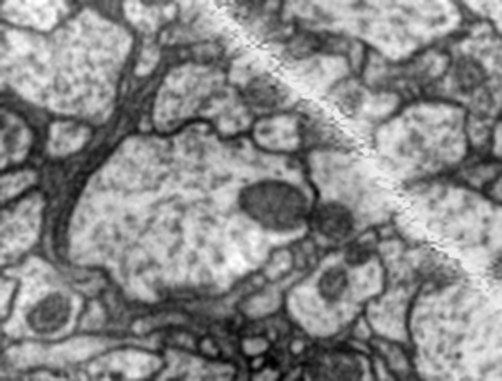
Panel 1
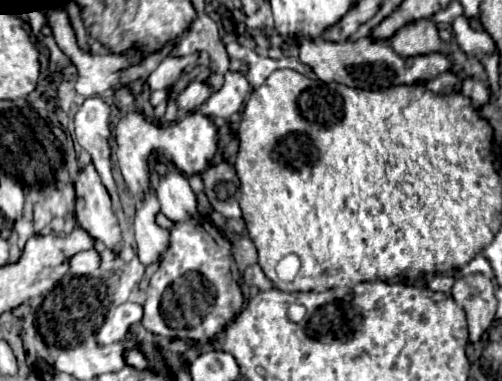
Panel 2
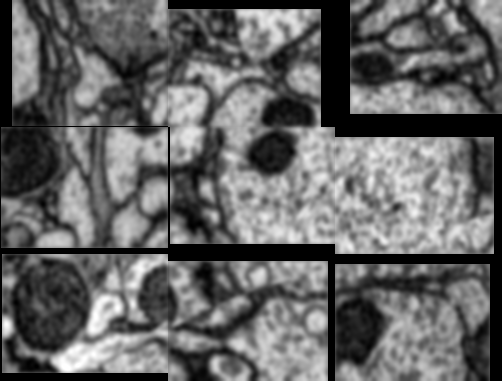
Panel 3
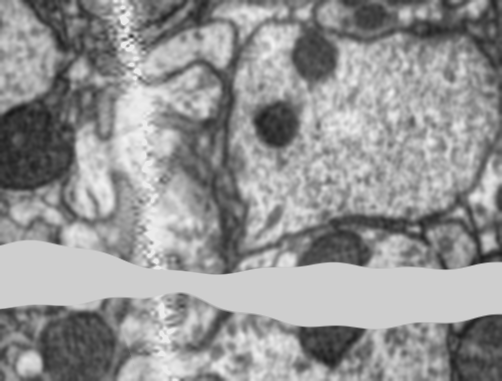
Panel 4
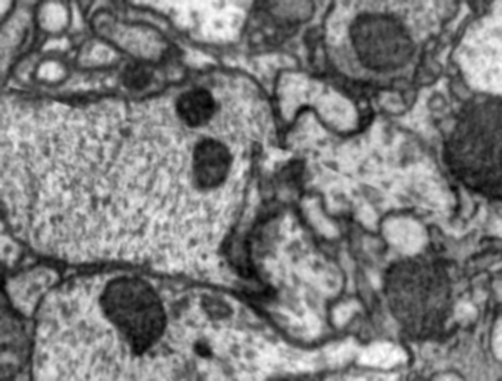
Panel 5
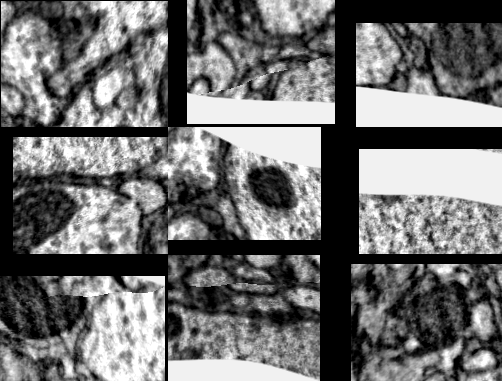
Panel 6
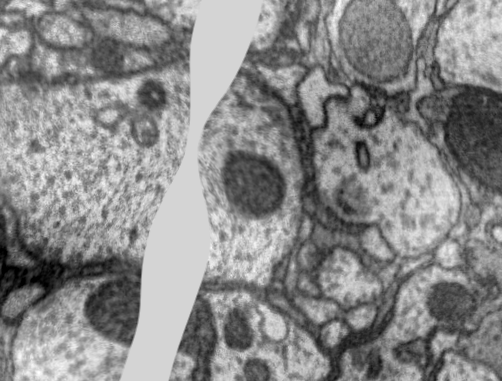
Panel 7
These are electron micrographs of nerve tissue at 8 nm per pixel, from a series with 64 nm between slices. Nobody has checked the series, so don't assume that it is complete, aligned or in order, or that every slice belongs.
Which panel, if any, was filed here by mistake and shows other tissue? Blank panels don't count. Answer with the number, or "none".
1

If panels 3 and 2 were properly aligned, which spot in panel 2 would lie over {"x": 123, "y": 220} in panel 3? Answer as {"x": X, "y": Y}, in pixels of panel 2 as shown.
{"x": 149, "y": 225}

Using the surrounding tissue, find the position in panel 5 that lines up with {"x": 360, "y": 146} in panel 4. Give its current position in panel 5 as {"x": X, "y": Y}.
{"x": 122, "y": 182}

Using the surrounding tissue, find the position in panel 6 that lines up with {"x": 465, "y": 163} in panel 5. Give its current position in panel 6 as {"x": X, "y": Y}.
{"x": 65, "y": 309}

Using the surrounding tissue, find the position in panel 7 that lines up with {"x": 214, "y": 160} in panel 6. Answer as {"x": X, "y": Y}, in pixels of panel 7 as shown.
{"x": 318, "y": 159}

